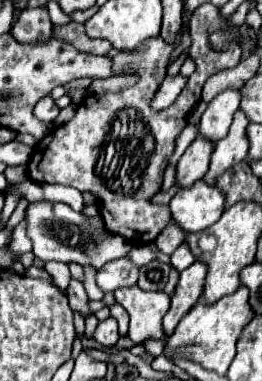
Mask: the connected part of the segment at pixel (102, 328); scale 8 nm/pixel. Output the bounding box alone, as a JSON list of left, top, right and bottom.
[93,316,119,346]

